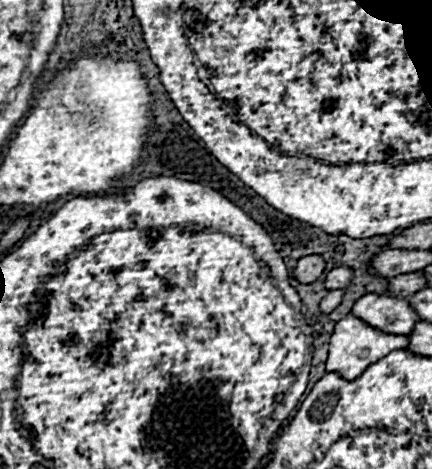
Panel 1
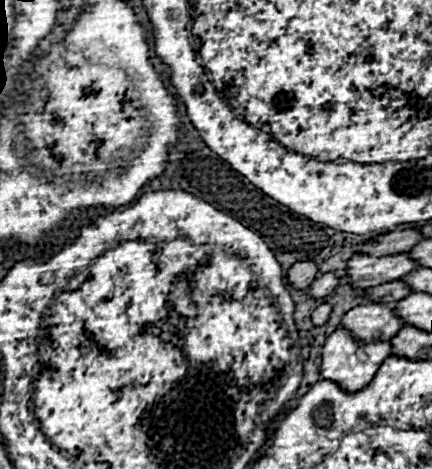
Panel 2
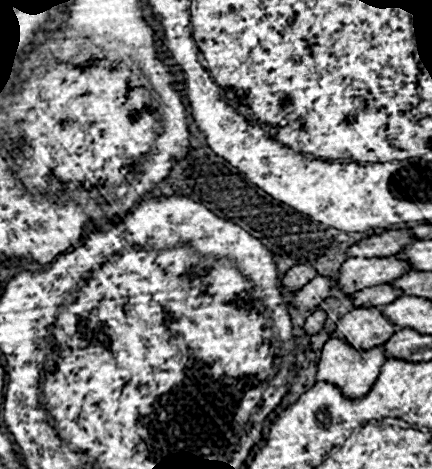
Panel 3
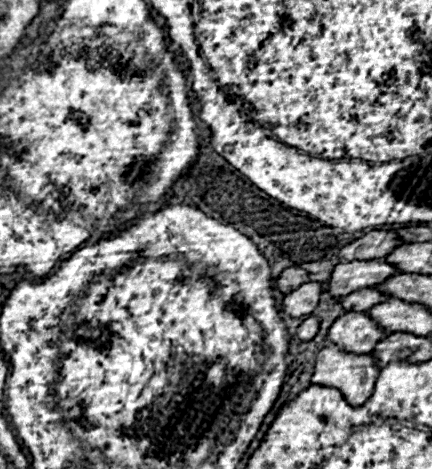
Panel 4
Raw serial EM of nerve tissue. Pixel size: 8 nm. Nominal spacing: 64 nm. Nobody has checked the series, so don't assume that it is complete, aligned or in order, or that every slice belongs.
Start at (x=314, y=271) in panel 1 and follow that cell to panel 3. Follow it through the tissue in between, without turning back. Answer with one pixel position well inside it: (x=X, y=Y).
(x=300, y=275)

